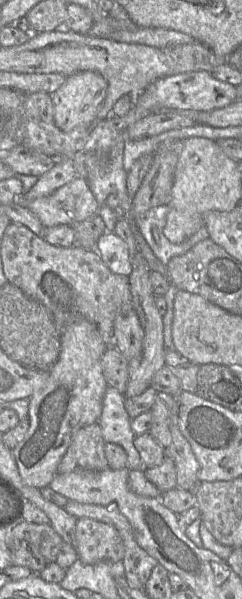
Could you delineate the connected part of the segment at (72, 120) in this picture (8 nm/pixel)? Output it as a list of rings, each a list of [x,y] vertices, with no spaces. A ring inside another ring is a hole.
[[[86,71],[67,76],[61,87],[52,94],[54,121],[63,132],[71,132],[80,126],[89,126],[108,94],[107,80],[96,72]]]

